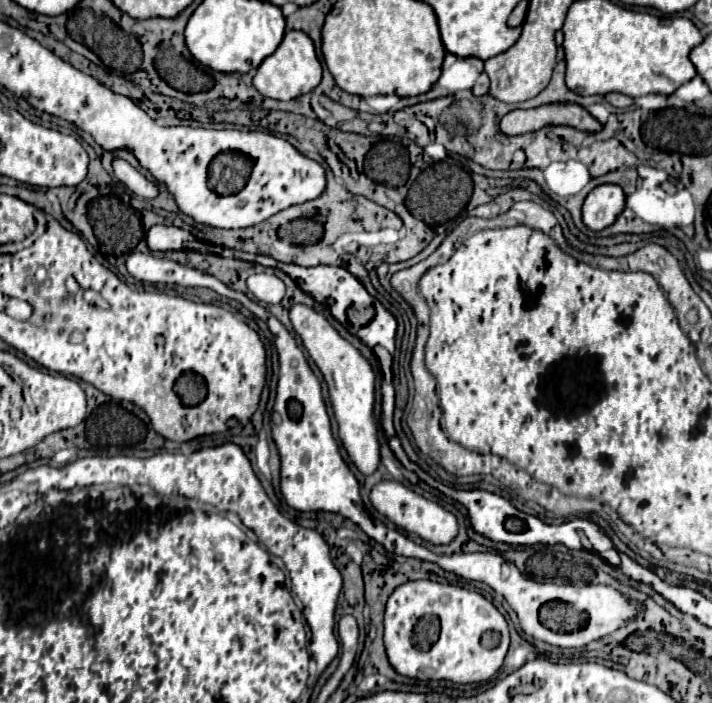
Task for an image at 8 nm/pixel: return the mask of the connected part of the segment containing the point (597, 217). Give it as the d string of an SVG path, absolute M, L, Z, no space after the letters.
M616 184L596 186L582 208L582 220L590 230L602 230L610 226L624 210L624 192Z

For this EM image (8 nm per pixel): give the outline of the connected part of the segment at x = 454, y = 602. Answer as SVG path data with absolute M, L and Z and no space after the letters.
M414 580L398 586L386 602L384 644L392 668L406 678L472 684L498 672L510 634L506 618L482 594L450 584Z

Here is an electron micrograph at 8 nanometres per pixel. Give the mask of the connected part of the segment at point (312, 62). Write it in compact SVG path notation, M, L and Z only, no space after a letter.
M290 30L290 32L286 32L286 36L284 36L282 44L276 48L276 52L270 54L258 66L256 76L254 76L254 88L266 98L292 100L292 98L298 98L298 96L314 90L320 84L320 80L322 80L322 64L316 56L314 42L310 40L308 34Z

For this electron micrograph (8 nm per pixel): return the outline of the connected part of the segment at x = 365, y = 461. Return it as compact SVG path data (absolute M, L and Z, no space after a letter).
M294 304L290 308L290 320L294 332L302 338L310 358L324 374L343 448L362 474L374 474L380 464L380 442L374 420L374 372L370 362L348 340L344 340L334 330L334 326L314 308L306 304Z

